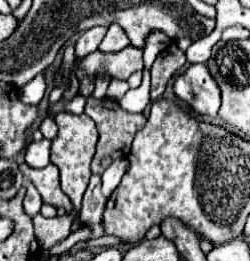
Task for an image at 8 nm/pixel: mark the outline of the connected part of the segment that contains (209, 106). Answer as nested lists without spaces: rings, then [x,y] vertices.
[[[191,64],[183,74],[173,80],[175,96],[185,102],[195,114],[215,118],[219,110],[219,88],[209,76],[205,64]]]

